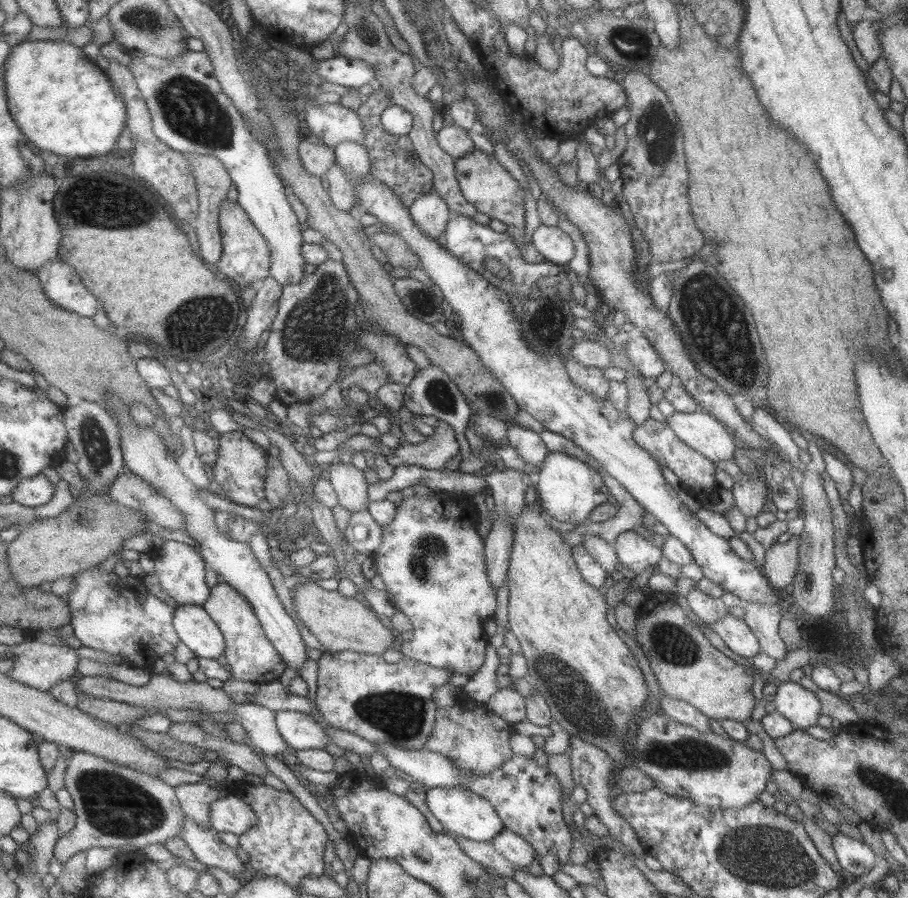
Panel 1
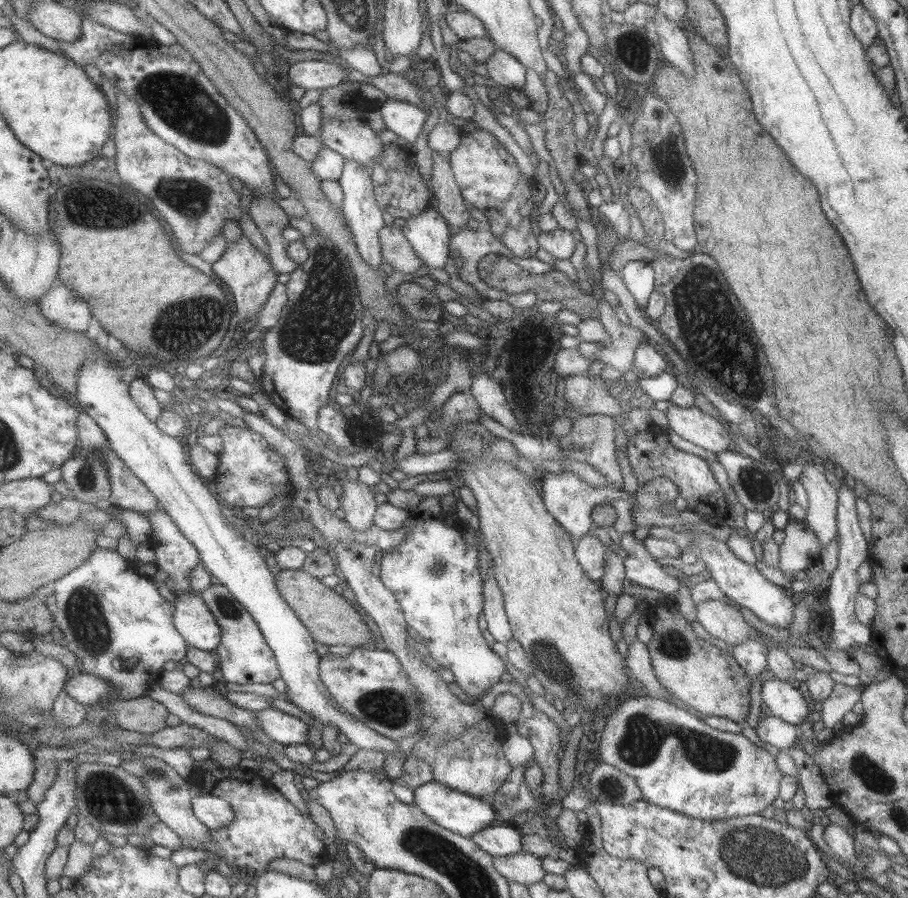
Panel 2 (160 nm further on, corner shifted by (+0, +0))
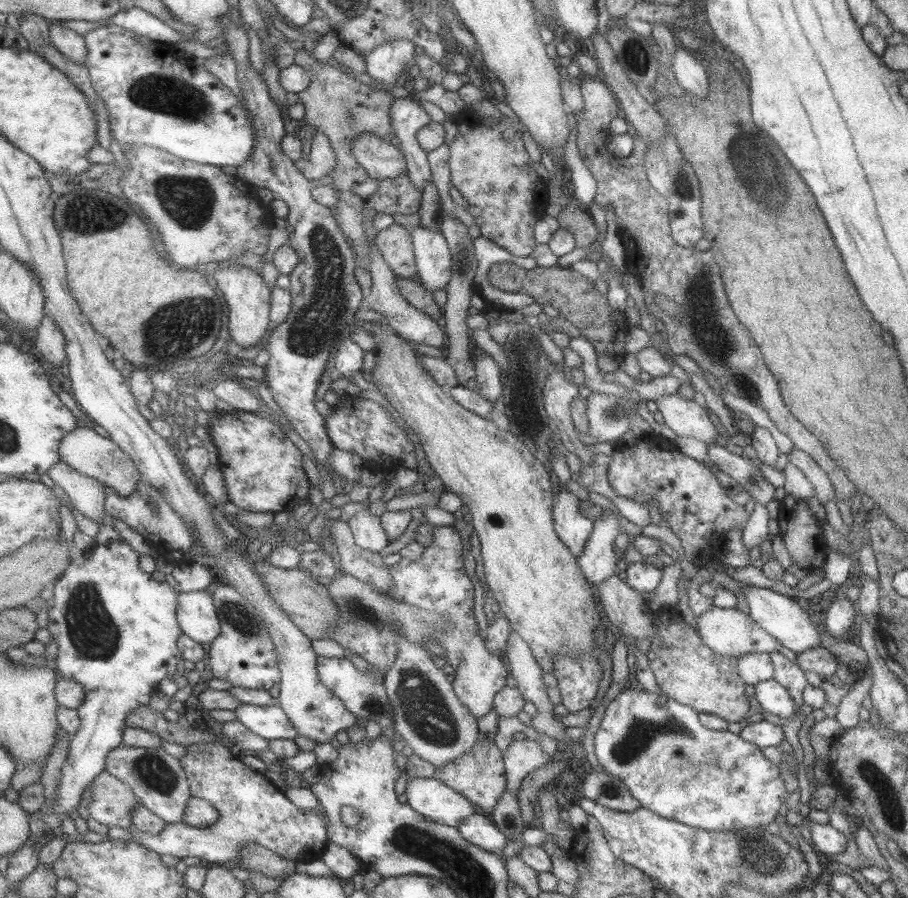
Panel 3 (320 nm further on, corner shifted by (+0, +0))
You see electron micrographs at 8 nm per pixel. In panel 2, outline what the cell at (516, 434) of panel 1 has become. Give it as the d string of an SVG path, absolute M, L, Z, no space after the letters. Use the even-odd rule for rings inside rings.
M485 371L477 373L472 378L469 392L473 395L484 414L505 426L507 430L520 433L515 417L507 406L505 397L501 396L501 385L498 380L491 378Z

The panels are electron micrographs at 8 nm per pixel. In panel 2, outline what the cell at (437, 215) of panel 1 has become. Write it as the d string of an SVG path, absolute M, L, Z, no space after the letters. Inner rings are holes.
M427 205L423 212L406 219L400 228L415 256L426 268L443 269L449 248L450 232L434 205Z

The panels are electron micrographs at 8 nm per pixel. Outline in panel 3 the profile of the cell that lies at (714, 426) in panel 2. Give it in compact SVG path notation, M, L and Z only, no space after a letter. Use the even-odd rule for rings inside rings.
M676 392L654 398L657 410L666 424L676 435L693 437L705 444L713 443L717 431L706 408L693 399L681 398Z

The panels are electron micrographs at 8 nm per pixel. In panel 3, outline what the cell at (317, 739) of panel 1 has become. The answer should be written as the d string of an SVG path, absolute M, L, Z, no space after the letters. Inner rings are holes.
M248 701L238 706L234 712L237 720L248 730L267 741L276 738L293 739L297 735L293 725L278 704L259 706Z

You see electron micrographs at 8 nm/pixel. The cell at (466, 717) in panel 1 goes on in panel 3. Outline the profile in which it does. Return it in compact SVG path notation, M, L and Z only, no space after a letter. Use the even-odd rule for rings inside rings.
M476 741L469 752L464 752L459 758L448 762L443 768L435 768L433 778L439 779L458 794L461 794L469 803L482 813L488 813L497 804L497 799L506 788L504 764L499 749L491 743L481 744Z

